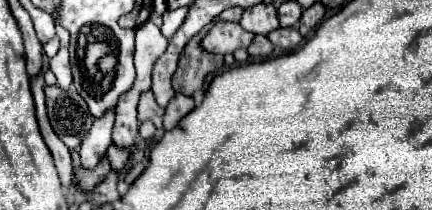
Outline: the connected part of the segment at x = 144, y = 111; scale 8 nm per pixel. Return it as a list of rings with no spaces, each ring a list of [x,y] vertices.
[[[146,90],[140,94],[140,102],[138,102],[138,120],[144,122],[144,120],[152,120],[154,126],[156,126],[156,134],[160,136],[164,132],[162,128],[162,116],[164,116],[164,108],[160,108],[154,100],[154,94],[152,90]]]

